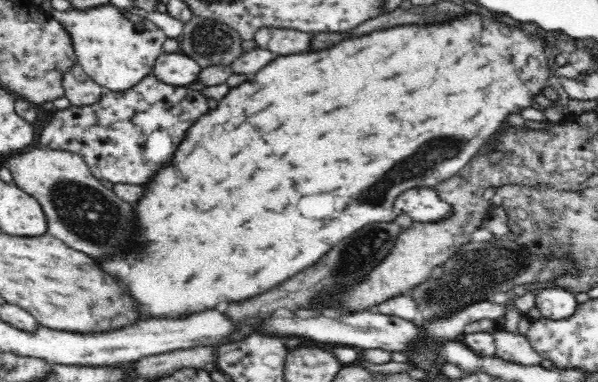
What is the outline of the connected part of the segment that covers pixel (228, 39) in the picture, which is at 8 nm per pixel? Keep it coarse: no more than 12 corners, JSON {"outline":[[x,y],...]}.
{"outline":[[193,16],[178,37],[181,53],[206,68],[242,55],[240,35]]}

